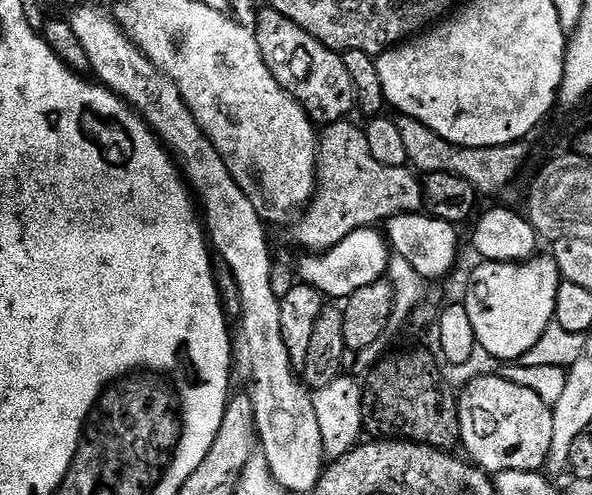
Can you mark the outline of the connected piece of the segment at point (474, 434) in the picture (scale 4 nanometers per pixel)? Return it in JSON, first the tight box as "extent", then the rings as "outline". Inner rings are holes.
{"extent":[459,375,555,473],"outline":[[[483,375],[475,379],[459,399],[459,434],[462,446],[467,446],[470,458],[476,467],[488,473],[521,470],[536,471],[546,468],[553,445],[553,419],[555,413],[552,404],[546,403],[533,389],[525,389],[516,383],[495,375]]]}

